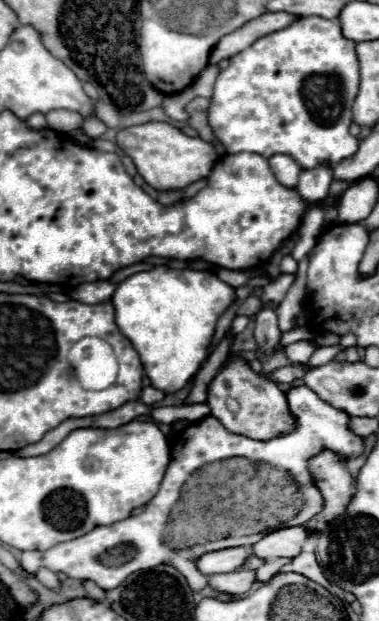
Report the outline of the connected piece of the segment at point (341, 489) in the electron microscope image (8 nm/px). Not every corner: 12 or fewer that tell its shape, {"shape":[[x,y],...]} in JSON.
{"shape":[[328,450],[310,460],[326,502],[306,524],[324,530],[344,512],[354,478],[346,462]]}

